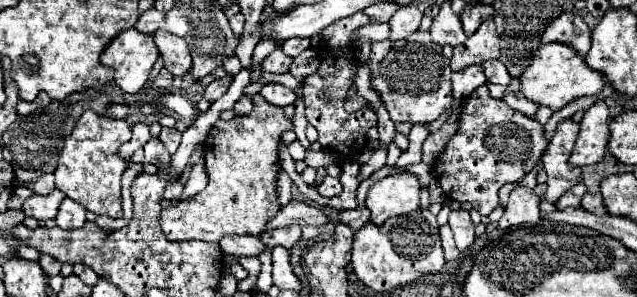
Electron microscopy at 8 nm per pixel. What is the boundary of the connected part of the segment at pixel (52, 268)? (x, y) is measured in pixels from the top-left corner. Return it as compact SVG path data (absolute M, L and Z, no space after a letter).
M40 255L40 261L42 261L42 269L46 271L46 275L48 277L54 277L54 275L58 275L60 273L60 261L56 261L54 257L50 257L50 255Z

